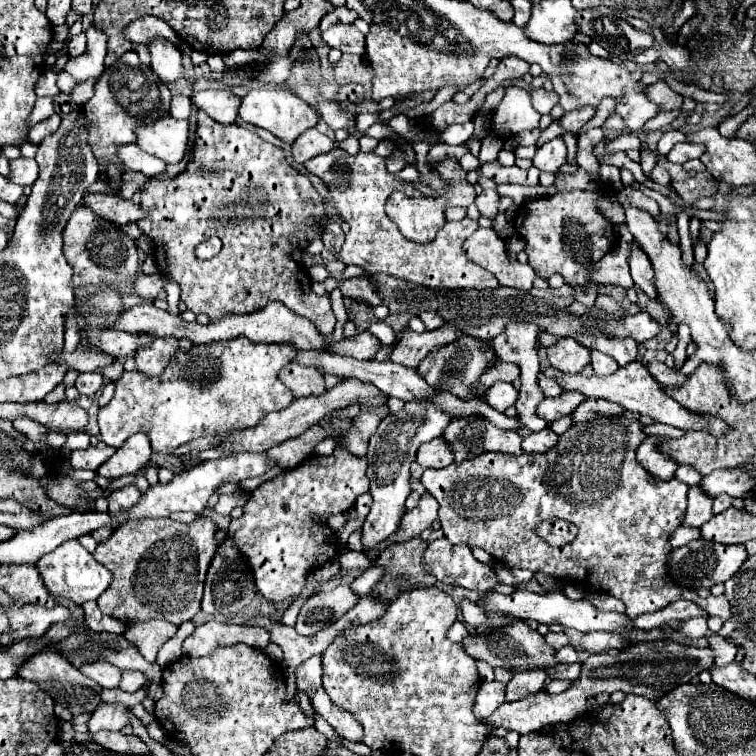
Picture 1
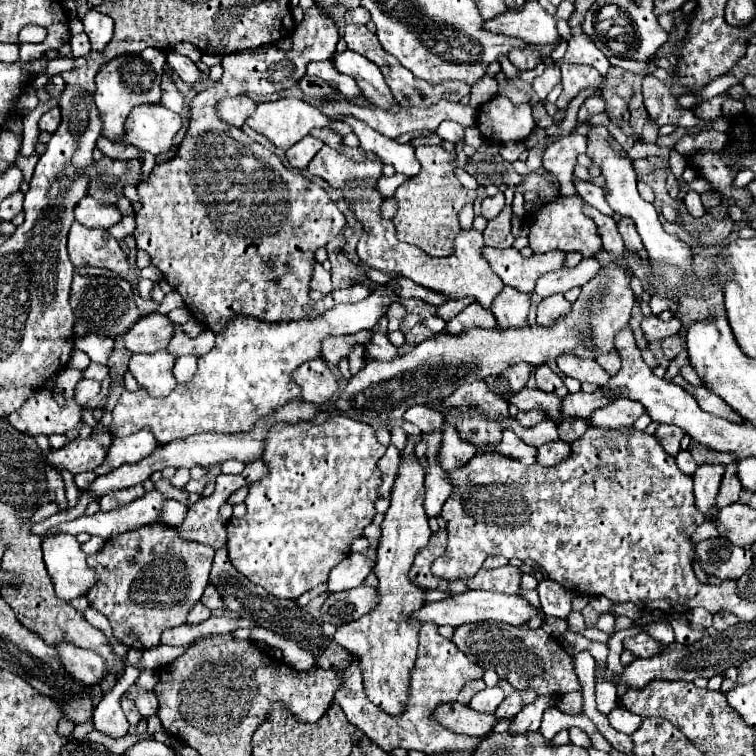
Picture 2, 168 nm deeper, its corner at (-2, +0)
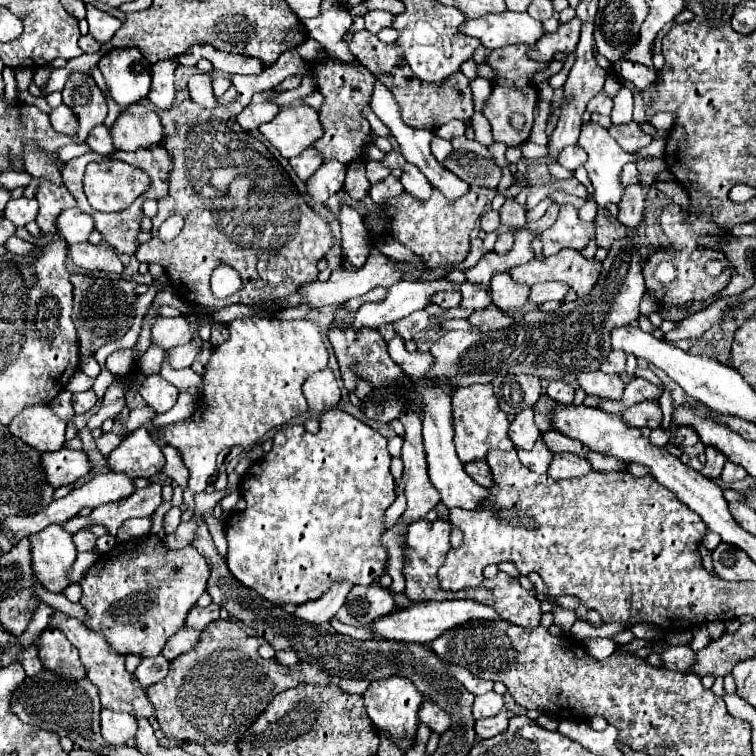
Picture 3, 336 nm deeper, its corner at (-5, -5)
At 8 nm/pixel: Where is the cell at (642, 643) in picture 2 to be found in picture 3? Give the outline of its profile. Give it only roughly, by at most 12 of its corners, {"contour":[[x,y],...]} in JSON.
{"contour":[[670,646],[662,654],[664,668],[686,674],[696,652],[690,646]]}

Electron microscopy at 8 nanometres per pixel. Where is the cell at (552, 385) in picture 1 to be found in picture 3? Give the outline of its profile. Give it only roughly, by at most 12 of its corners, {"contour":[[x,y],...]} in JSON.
{"contour":[[550,382],[546,394],[560,404],[572,404],[574,388]]}

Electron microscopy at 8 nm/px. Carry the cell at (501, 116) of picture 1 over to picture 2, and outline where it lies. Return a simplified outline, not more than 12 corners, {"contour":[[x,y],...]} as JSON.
{"contour":[[497,95],[477,127],[489,143],[523,141],[535,129],[527,103]]}

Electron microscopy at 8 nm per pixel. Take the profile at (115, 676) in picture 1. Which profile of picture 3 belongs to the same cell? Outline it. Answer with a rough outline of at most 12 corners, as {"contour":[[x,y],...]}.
{"contour":[[58,628],[36,638],[38,658],[66,678],[84,678],[78,650]]}

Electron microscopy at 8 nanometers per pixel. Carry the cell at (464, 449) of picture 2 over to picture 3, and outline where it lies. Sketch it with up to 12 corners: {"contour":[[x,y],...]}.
{"contour":[[486,460],[470,462],[464,470],[480,486],[494,486]]}

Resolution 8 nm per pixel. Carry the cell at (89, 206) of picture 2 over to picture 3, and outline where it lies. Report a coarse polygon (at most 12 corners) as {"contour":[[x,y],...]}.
{"contour":[[78,208],[56,218],[56,230],[72,246],[86,242],[92,218]]}

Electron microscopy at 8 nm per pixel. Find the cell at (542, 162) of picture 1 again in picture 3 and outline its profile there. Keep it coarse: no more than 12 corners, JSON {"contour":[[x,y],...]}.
{"contour":[[566,146],[558,162],[576,170],[586,162],[584,148]]}

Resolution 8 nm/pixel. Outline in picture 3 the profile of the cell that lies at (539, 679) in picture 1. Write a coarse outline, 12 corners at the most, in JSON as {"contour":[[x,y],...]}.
{"contour":[[506,710],[498,716],[478,720],[476,734],[480,738],[504,732],[508,726]]}

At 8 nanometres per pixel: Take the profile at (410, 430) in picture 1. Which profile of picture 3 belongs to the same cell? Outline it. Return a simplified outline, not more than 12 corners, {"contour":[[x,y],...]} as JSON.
{"contour":[[338,582],[318,602],[306,602],[294,616],[322,624],[342,608],[348,582]]}

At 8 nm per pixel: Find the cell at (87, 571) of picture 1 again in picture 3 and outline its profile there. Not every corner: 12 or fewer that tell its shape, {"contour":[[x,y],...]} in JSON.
{"contour":[[58,524],[28,536],[32,570],[50,592],[68,586],[76,560]]}

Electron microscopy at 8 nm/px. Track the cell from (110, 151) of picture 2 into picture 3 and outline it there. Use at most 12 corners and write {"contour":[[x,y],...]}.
{"contour":[[104,124],[90,130],[86,144],[108,156],[114,152],[110,132]]}

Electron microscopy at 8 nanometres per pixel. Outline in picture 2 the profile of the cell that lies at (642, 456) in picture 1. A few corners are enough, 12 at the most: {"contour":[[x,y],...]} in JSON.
{"contour":[[659,425],[657,441],[677,457],[681,451],[679,441],[685,435],[677,425]]}

